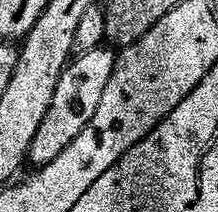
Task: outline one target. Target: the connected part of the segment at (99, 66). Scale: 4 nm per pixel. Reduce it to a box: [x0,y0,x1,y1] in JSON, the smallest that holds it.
[26,46,116,166]

